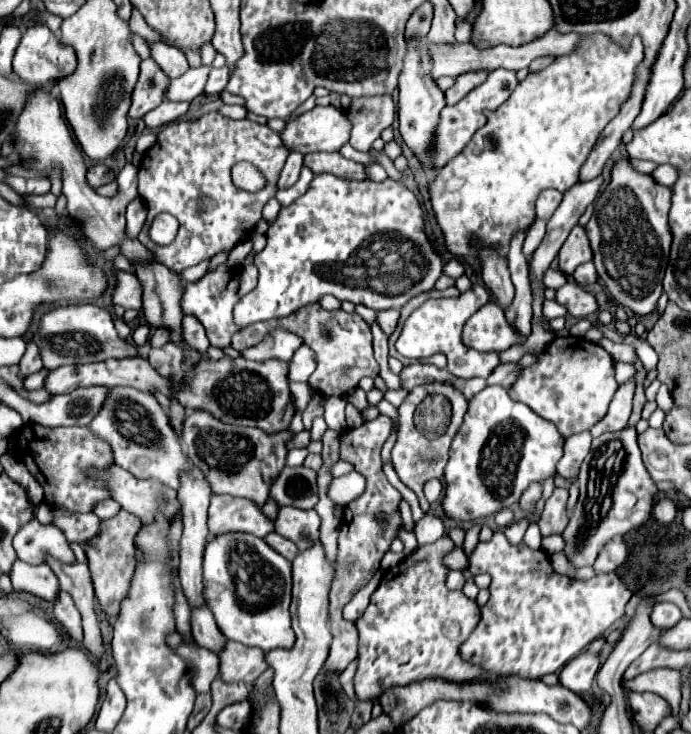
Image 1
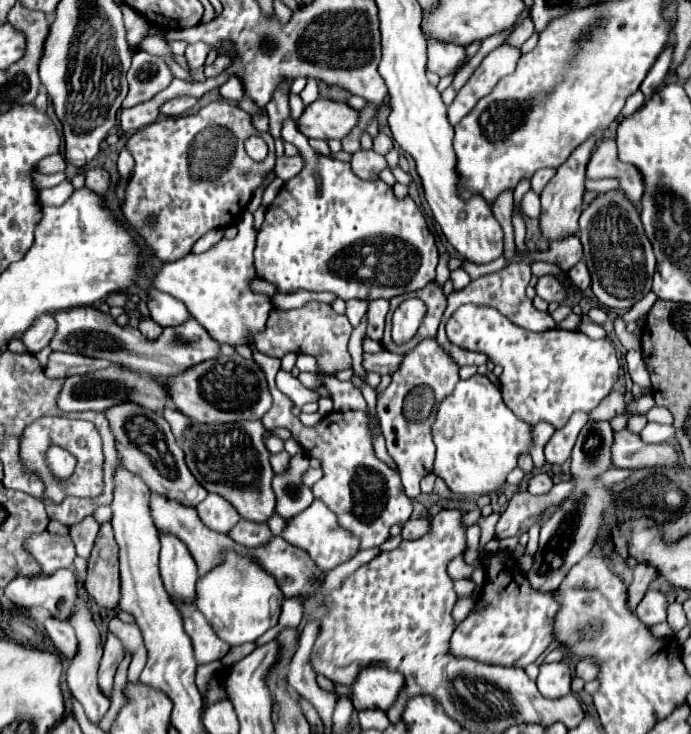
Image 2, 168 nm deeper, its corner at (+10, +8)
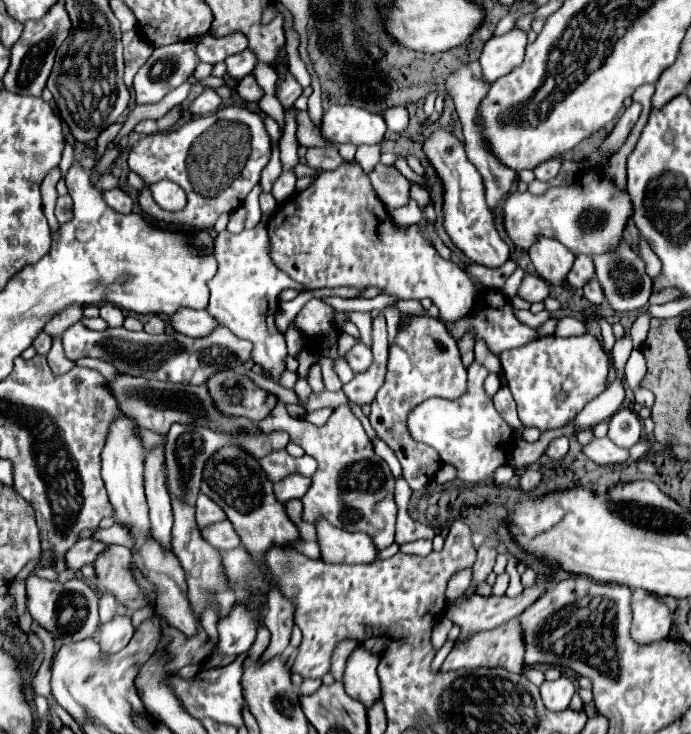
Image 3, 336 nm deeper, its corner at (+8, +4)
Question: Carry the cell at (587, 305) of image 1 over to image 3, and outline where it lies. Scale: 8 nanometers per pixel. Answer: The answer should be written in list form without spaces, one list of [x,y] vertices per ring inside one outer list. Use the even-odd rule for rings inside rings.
[[[527,274],[517,290],[517,296],[527,302],[543,302],[549,296],[549,284],[543,284],[543,280],[535,274]]]

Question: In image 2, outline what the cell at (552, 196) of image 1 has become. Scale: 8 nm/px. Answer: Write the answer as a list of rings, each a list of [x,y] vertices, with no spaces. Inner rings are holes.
[[[547,168],[547,170],[537,170],[535,176],[531,178],[531,190],[533,190],[535,194],[541,194],[543,188],[545,188],[545,186],[549,184],[549,180],[553,178],[553,174],[555,174],[555,170],[551,170],[551,168]]]

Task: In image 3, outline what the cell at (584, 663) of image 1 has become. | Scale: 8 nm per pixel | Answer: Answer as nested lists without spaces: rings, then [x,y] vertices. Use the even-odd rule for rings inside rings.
[[[561,676],[555,682],[543,682],[541,684],[541,700],[547,710],[559,712],[565,710],[571,702],[571,696],[575,694],[575,686],[567,676]]]

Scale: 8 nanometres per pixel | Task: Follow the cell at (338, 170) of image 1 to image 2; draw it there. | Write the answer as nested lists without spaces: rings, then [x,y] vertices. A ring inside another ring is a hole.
[[[359,150],[359,152],[355,152],[351,156],[349,164],[351,164],[351,170],[363,180],[375,180],[379,170],[387,168],[385,158],[381,154],[377,154],[377,152],[373,152],[373,150]]]

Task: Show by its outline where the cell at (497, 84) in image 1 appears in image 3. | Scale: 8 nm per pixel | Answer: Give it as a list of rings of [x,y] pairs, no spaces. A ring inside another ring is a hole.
[[[513,28],[501,36],[493,36],[485,44],[479,58],[485,80],[495,82],[497,78],[517,68],[523,62],[525,46],[527,46],[527,32],[519,28]]]

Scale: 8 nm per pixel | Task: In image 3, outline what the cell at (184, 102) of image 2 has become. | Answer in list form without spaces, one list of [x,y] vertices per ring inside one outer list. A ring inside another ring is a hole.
[[[207,88],[207,90],[203,90],[203,94],[199,94],[199,96],[193,100],[193,104],[191,104],[191,108],[189,108],[189,110],[191,110],[193,114],[205,116],[205,114],[215,112],[221,104],[223,104],[223,100],[219,98],[219,94],[217,94],[215,90]]]

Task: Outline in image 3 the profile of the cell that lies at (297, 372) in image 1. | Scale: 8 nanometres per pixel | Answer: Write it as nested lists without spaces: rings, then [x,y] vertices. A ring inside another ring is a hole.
[[[379,438],[373,440],[373,446],[375,446],[375,452],[389,464],[393,476],[395,476],[395,478],[401,478],[401,476],[403,476],[403,474],[401,474],[401,464],[399,464],[397,456],[393,454],[393,450],[391,450],[383,440],[379,440]]]

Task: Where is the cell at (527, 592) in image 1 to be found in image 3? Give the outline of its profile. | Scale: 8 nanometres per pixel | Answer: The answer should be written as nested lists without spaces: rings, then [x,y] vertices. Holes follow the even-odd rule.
[[[509,620],[507,624],[491,630],[491,632],[479,632],[479,636],[471,636],[467,644],[459,644],[459,648],[453,648],[449,656],[445,658],[441,670],[461,670],[461,668],[505,668],[509,672],[521,672],[523,670],[523,636],[517,620]]]

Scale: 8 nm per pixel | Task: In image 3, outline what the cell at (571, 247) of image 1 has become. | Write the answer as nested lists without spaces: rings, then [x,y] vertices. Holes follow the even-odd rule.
[[[577,256],[571,276],[569,276],[569,284],[573,288],[583,288],[593,278],[595,278],[595,266],[593,266],[591,256]]]

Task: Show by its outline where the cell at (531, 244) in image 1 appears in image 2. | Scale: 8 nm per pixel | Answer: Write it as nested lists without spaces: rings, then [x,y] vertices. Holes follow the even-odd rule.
[[[527,192],[525,196],[523,196],[523,212],[525,212],[525,216],[529,216],[529,218],[539,218],[541,216],[541,206],[539,206],[539,196],[535,194],[535,192]]]

